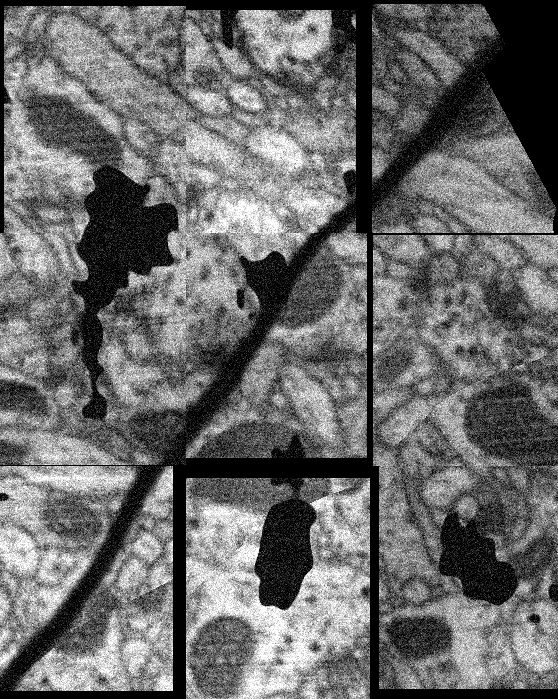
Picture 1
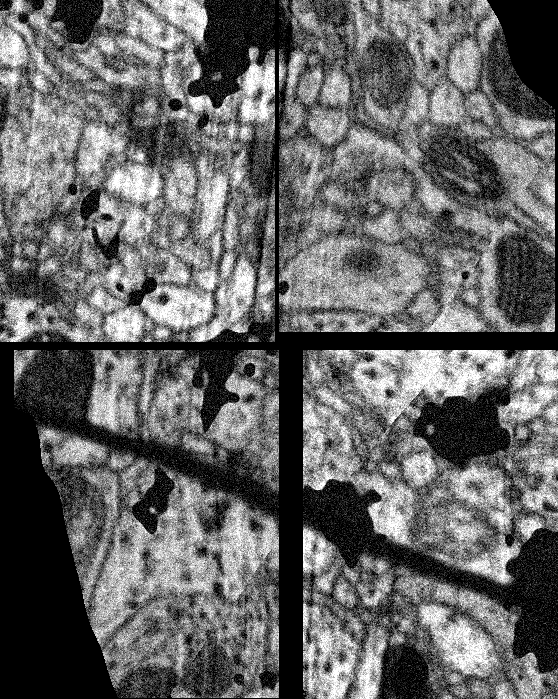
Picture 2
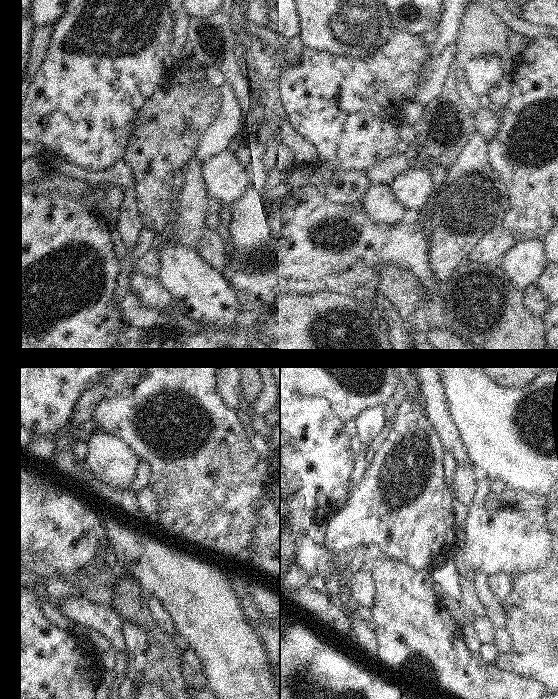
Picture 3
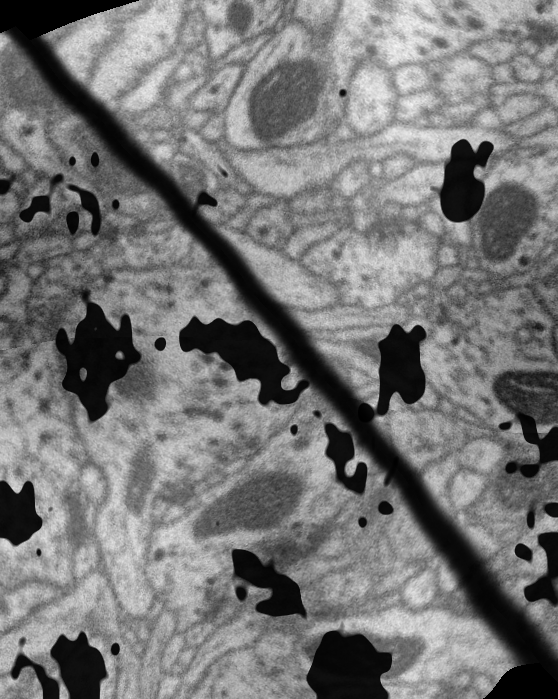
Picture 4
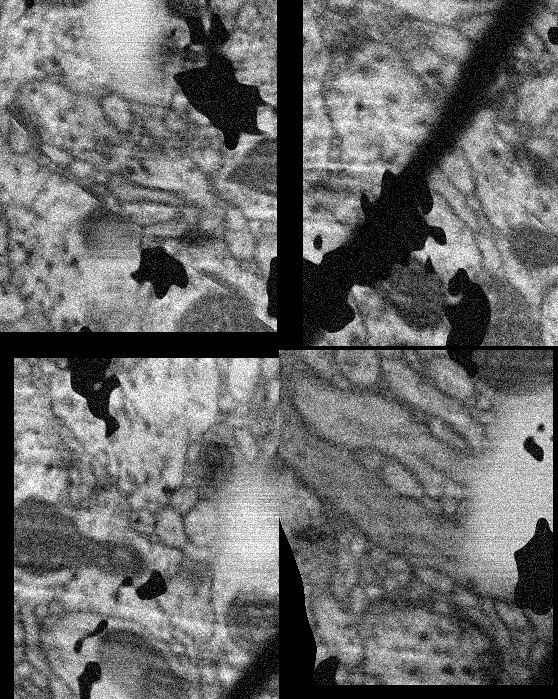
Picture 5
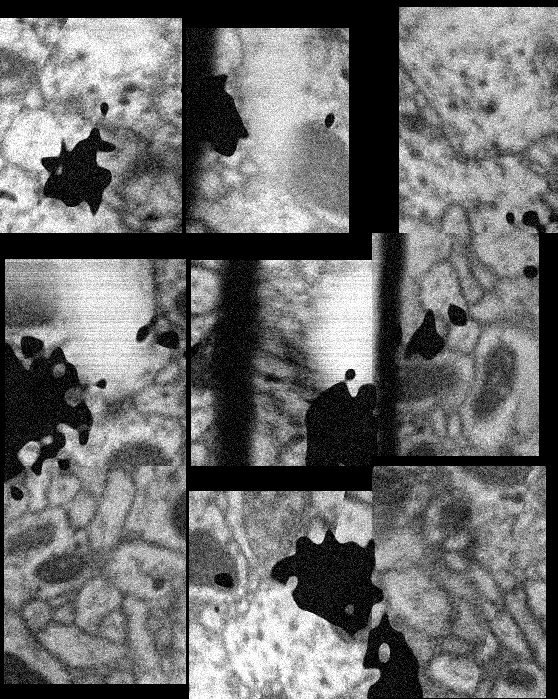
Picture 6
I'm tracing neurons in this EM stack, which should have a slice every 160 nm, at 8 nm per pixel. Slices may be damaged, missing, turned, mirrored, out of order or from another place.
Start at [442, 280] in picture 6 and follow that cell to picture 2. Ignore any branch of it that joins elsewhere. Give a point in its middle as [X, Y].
[448, 104]

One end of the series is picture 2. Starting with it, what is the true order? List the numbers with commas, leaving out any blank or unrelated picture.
2, 3, 5, 1, 6, 4

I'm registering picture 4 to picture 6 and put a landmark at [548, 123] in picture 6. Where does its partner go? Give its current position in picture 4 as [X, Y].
[141, 488]

